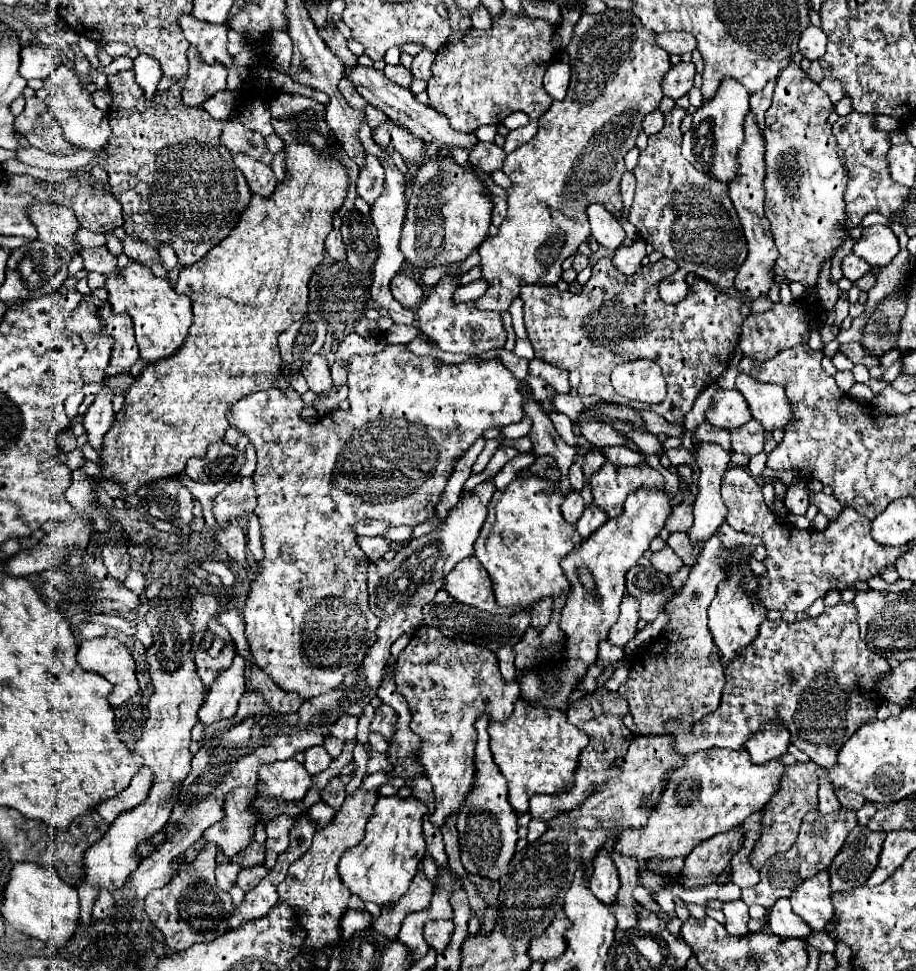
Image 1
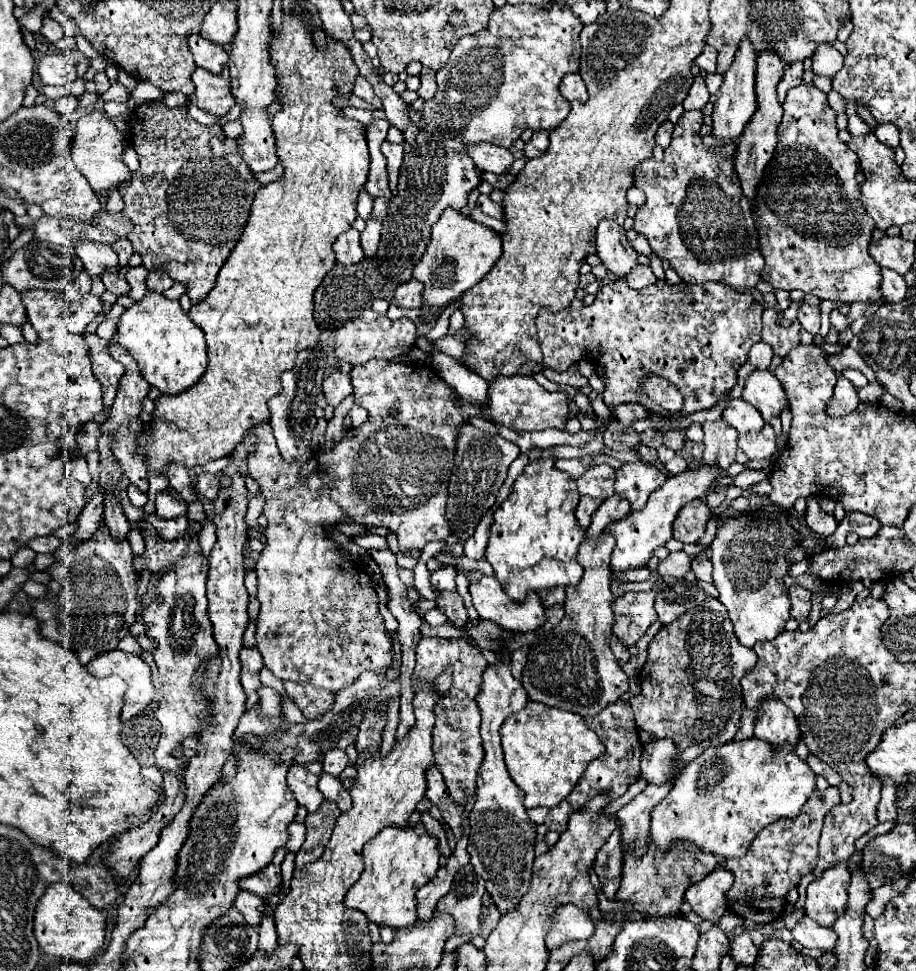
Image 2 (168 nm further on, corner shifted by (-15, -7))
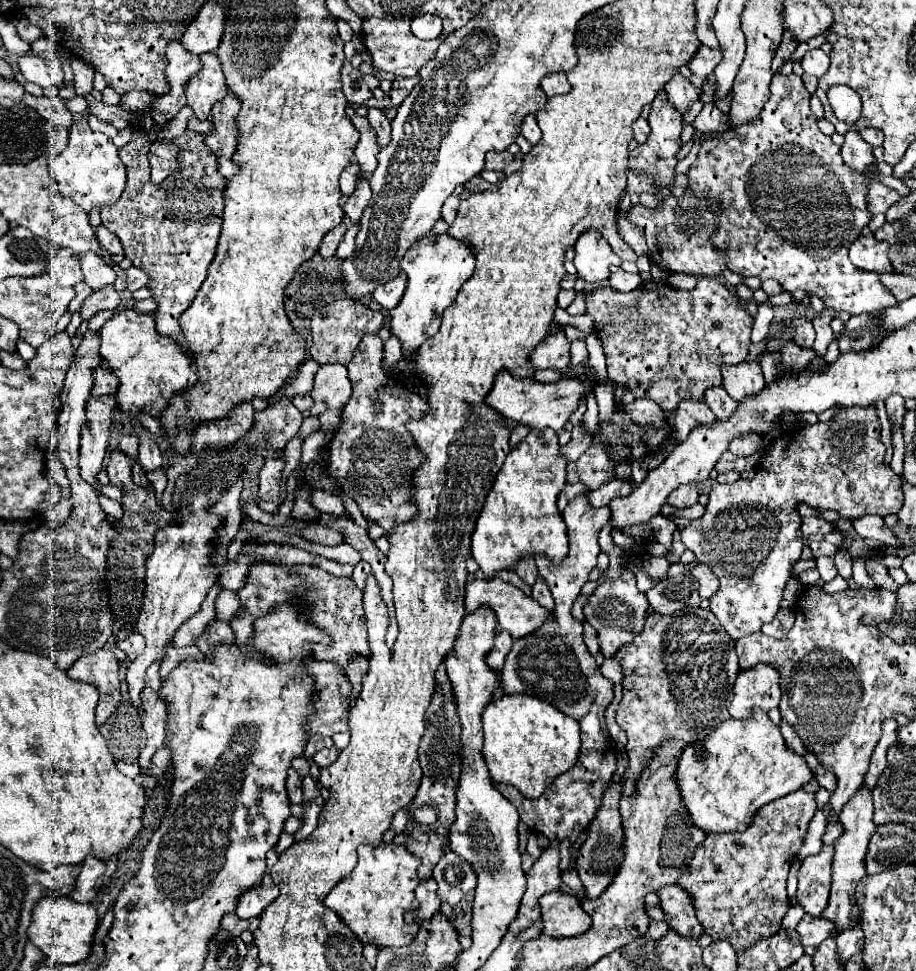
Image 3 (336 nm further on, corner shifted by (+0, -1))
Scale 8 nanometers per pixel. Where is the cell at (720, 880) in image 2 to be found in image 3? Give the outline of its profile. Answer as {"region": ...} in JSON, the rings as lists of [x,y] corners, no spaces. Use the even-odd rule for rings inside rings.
{"region":[[[669,884],[659,890],[661,908],[665,910],[665,920],[681,936],[699,936],[703,932],[701,922],[695,916],[693,896],[679,884]]]}

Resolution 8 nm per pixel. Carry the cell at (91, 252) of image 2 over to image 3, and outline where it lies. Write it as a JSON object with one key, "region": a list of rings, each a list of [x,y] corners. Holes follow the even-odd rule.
{"region":[[[85,252],[85,254],[79,254],[79,262],[81,262],[81,270],[83,270],[83,276],[85,276],[85,282],[93,288],[93,290],[99,290],[107,284],[113,284],[117,274],[115,270],[97,254],[91,252]]]}

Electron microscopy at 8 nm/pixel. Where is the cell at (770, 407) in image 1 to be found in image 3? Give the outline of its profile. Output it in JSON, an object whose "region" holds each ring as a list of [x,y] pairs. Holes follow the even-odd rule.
{"region":[[[739,362],[721,366],[723,372],[723,388],[731,394],[733,400],[743,402],[749,396],[755,396],[765,388],[763,372],[757,362]]]}

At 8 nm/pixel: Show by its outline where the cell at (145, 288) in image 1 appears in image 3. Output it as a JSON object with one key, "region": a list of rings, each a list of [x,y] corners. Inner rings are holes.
{"region":[[[135,308],[117,310],[115,316],[103,324],[99,338],[99,352],[109,360],[113,372],[119,378],[117,404],[125,412],[137,414],[139,408],[143,408],[157,416],[167,406],[171,394],[197,382],[197,374],[191,366],[191,356],[183,350],[183,346],[169,336],[157,334],[155,312],[139,314]]]}

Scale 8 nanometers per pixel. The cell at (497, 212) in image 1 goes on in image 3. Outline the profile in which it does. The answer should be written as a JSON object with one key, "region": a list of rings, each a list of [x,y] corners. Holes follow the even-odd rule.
{"region":[[[453,194],[445,204],[443,204],[443,220],[447,220],[447,224],[451,224],[455,220],[457,214],[457,206],[461,204],[461,198],[457,194]]]}

